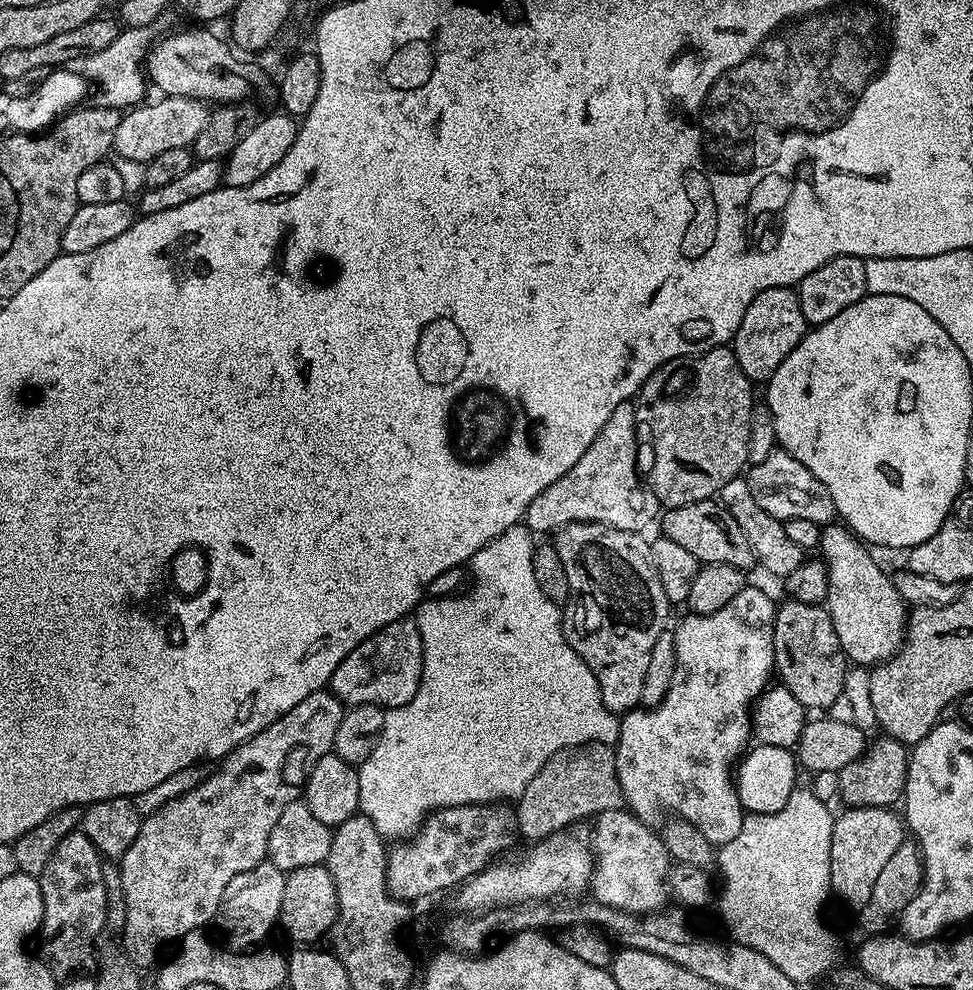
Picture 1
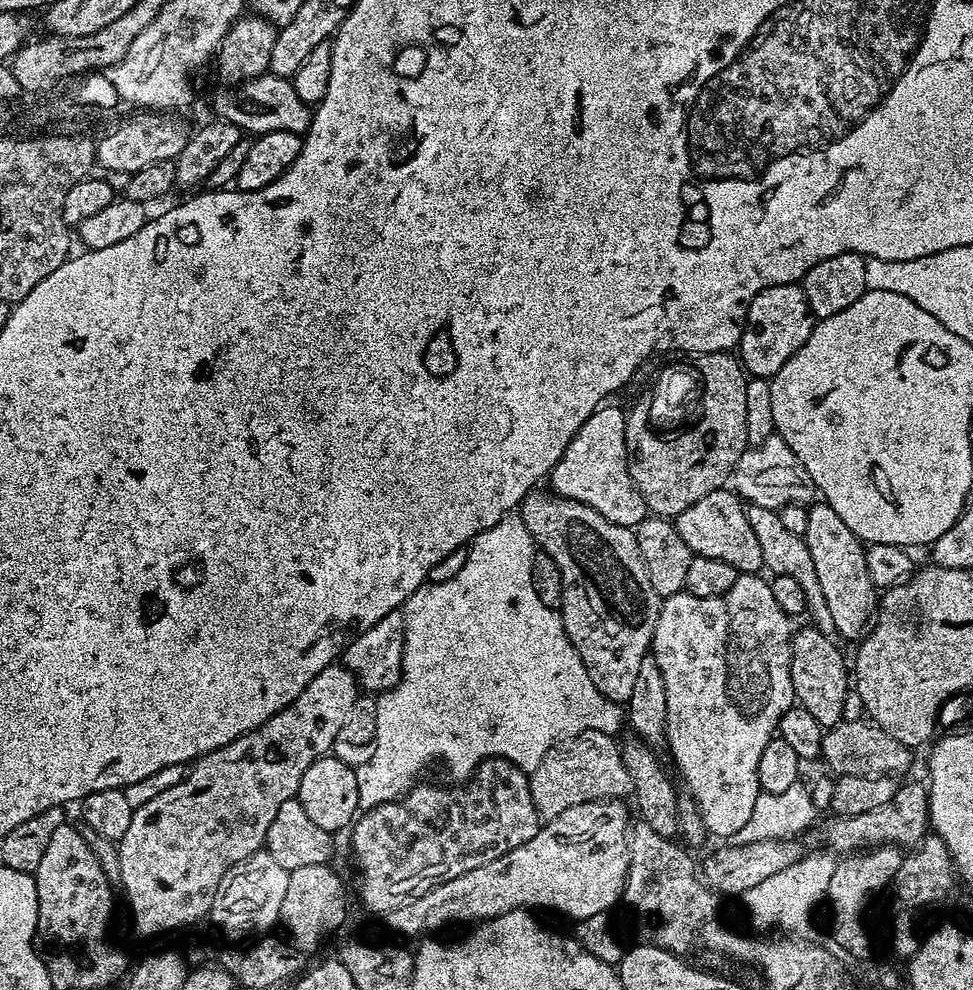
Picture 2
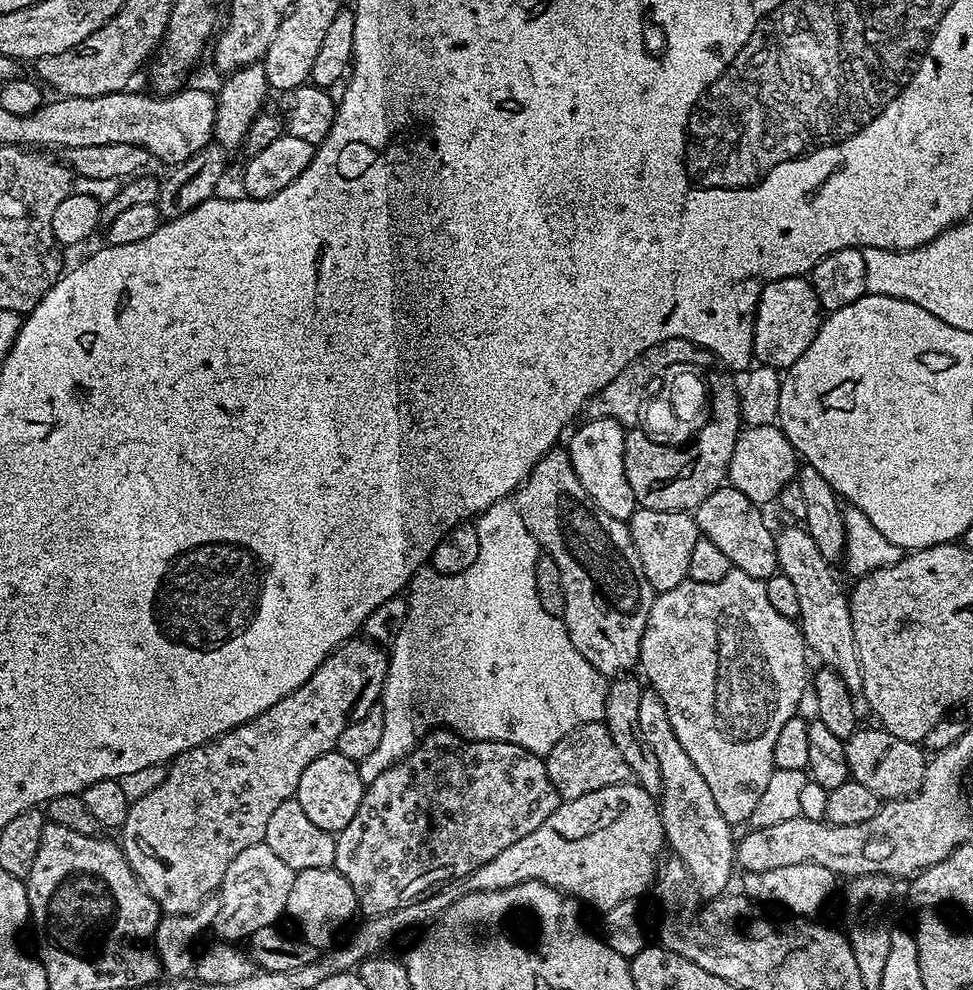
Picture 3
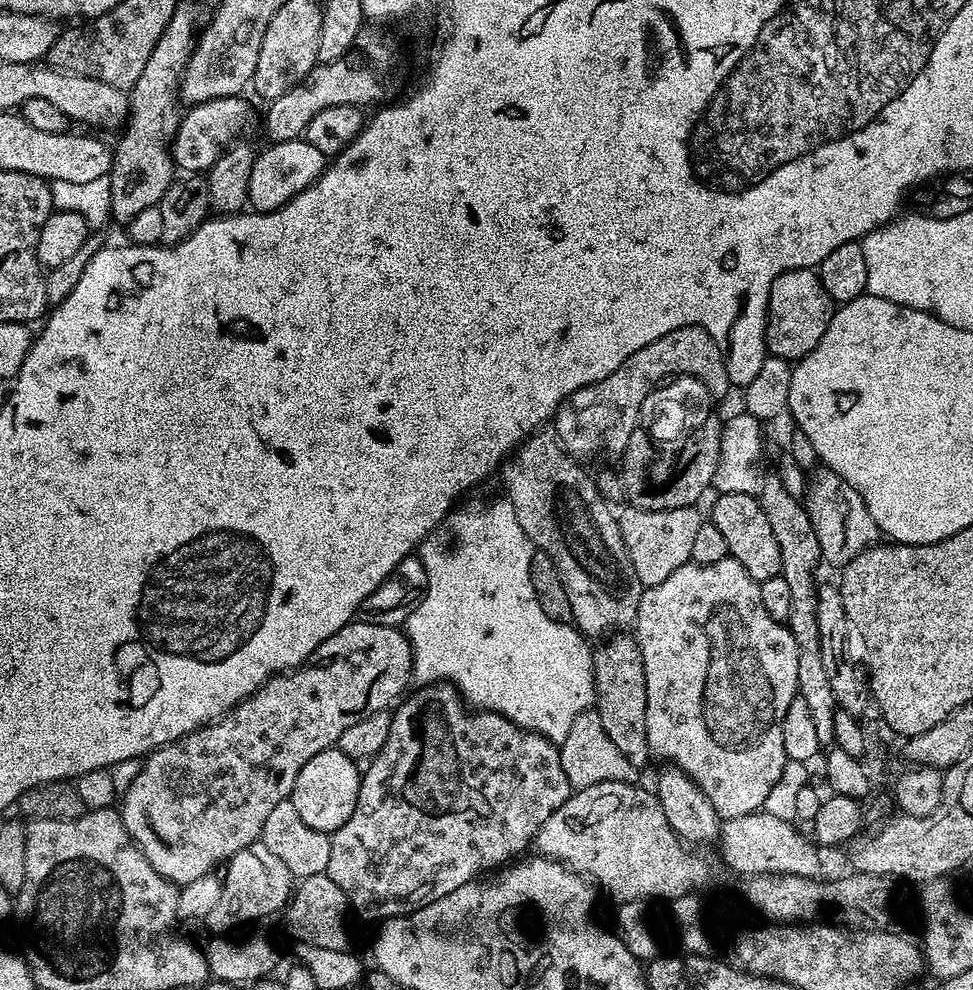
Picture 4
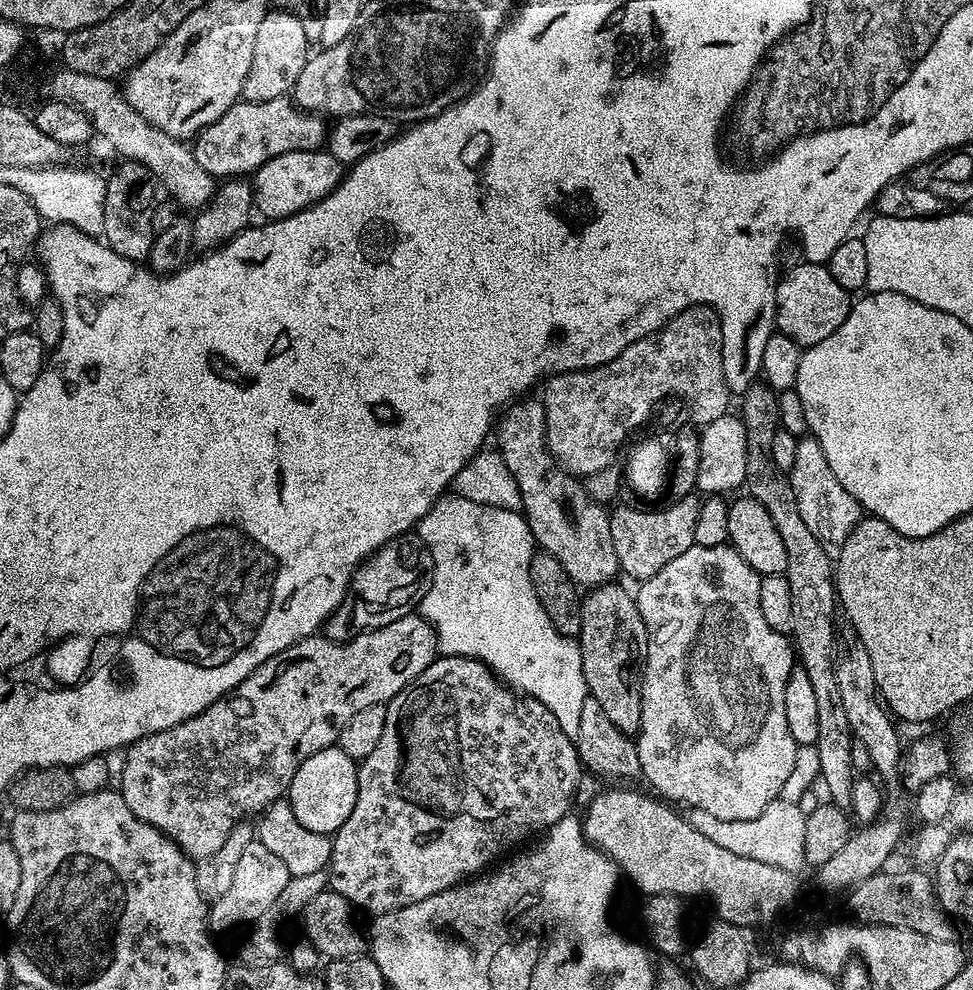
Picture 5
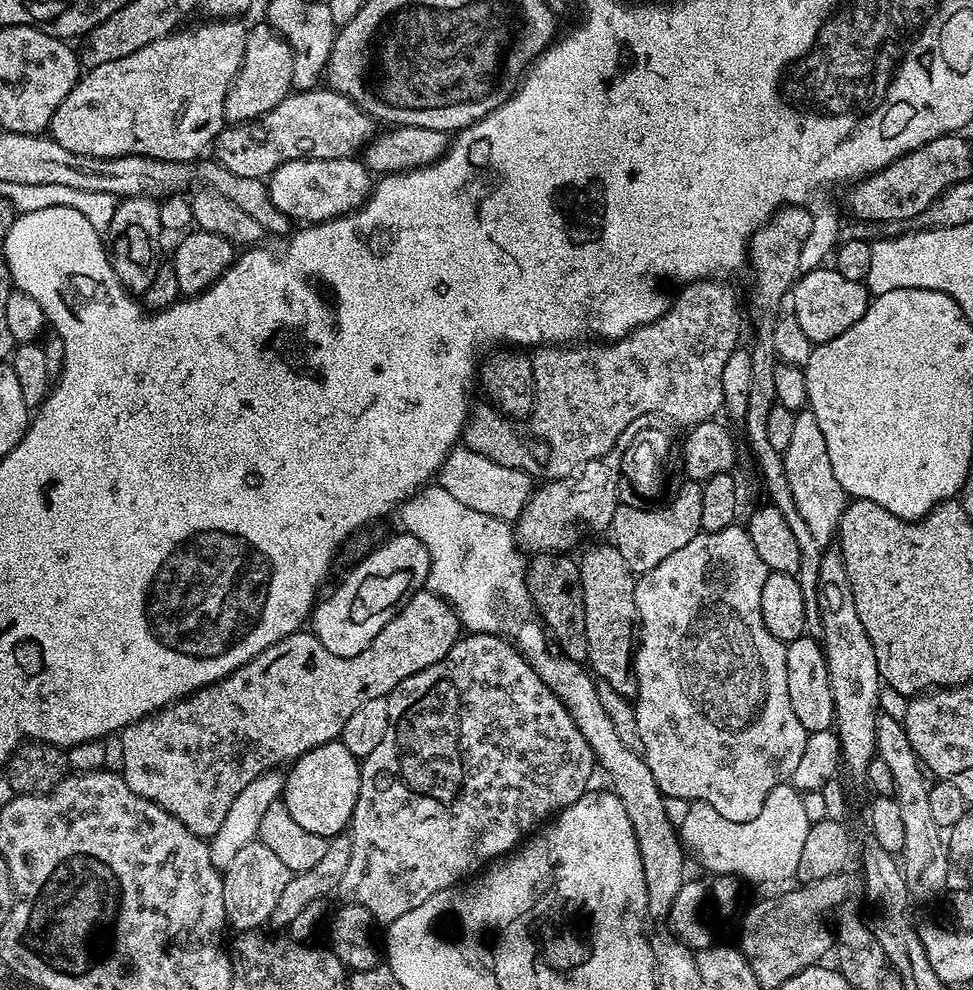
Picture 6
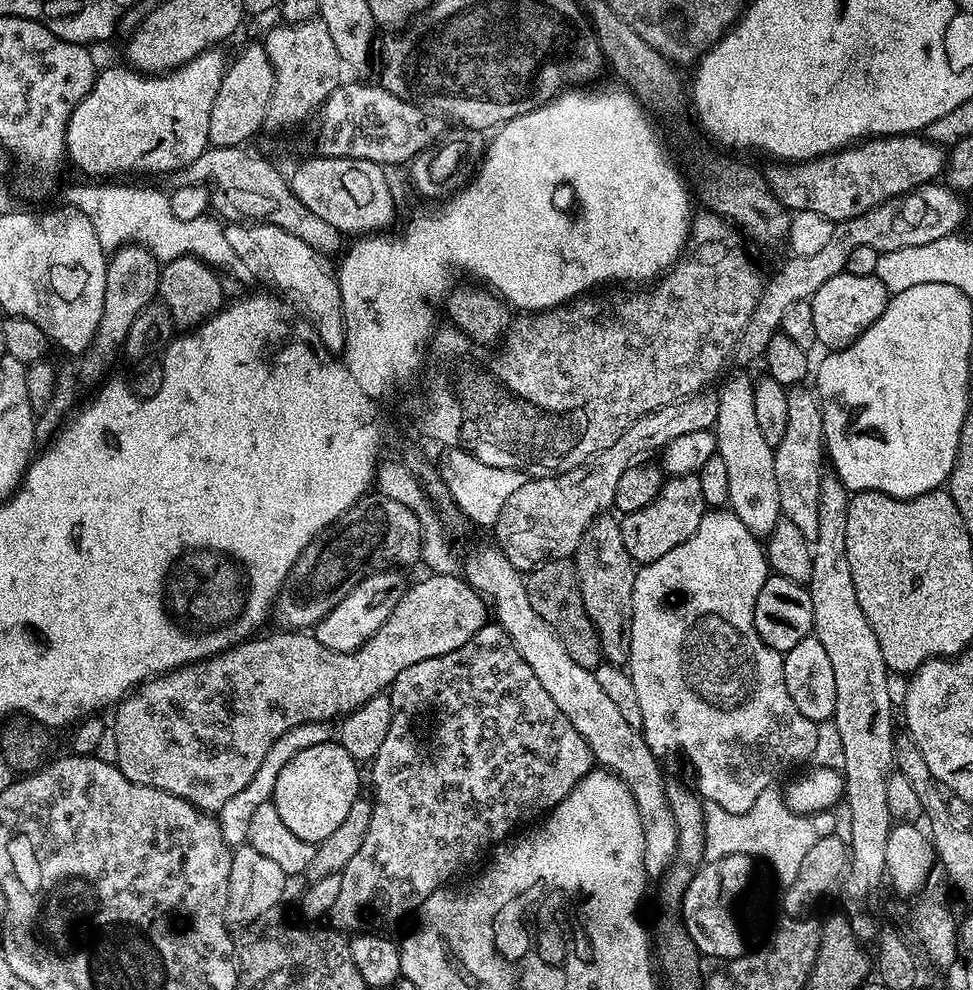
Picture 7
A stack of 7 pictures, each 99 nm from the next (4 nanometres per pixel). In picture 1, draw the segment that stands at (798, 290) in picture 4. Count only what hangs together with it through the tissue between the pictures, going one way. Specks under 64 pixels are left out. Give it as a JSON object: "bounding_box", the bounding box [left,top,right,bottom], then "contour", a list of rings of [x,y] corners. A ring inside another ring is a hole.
{"bounding_box":[730,288,809,382],"contour":[[[792,288],[762,290],[752,299],[750,306],[746,306],[746,314],[742,314],[742,322],[730,344],[742,374],[746,374],[746,378],[753,382],[767,381],[772,372],[778,370],[786,354],[798,346],[809,327]]]}

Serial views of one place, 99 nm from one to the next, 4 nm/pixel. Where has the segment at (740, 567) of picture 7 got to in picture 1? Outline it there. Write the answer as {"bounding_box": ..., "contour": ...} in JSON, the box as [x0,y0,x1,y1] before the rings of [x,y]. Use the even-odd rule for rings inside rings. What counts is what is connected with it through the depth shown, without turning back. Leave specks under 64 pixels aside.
{"bounding_box":[614,586,777,846],"contour":[[[745,586],[742,590],[738,590],[738,594],[734,594],[732,601],[726,602],[726,606],[722,606],[722,610],[714,610],[714,614],[706,614],[705,616],[685,615],[685,620],[677,627],[675,626],[673,642],[674,654],[676,655],[675,679],[678,682],[674,682],[669,686],[666,696],[662,698],[660,704],[656,707],[623,713],[620,722],[620,733],[614,745],[616,754],[616,778],[620,783],[620,795],[623,803],[626,805],[627,811],[631,812],[637,820],[651,822],[650,820],[656,816],[656,811],[659,808],[665,808],[668,814],[697,828],[708,839],[709,844],[713,846],[730,842],[730,838],[734,838],[738,834],[738,830],[742,830],[746,816],[741,809],[740,799],[734,787],[734,765],[744,755],[746,749],[749,747],[750,741],[753,739],[751,711],[756,701],[760,699],[760,695],[764,693],[764,689],[769,687],[771,680],[768,679],[773,679],[774,676],[776,659],[774,658],[772,626],[776,617],[777,607],[777,601],[772,601],[762,589]]]}

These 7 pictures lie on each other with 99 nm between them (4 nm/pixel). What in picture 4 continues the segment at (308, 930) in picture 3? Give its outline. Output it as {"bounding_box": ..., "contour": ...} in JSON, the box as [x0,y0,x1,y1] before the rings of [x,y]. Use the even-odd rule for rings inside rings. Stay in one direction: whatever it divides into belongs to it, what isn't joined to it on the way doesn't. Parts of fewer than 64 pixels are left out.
{"bounding_box":[282,872,352,951],"contour":[[[327,872],[303,877],[295,885],[294,891],[283,909],[282,917],[288,923],[288,932],[293,941],[308,944],[309,946],[322,946],[322,950],[349,951],[352,936],[348,933],[348,916],[350,905],[346,894],[334,883]]]}

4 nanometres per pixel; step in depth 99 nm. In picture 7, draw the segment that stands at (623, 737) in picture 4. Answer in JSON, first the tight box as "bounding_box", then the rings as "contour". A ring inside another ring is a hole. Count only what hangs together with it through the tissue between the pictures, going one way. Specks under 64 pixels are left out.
{"bounding_box":[574,526,638,662],"contour":[[[593,526],[581,536],[580,544],[574,553],[576,573],[580,579],[582,590],[582,602],[586,606],[586,612],[596,633],[600,639],[600,651],[609,661],[620,662],[628,655],[628,630],[632,626],[632,599],[634,598],[634,578],[638,567],[633,560],[630,550],[626,550],[626,542],[622,542],[622,530],[618,526],[612,528],[600,528]]]}

